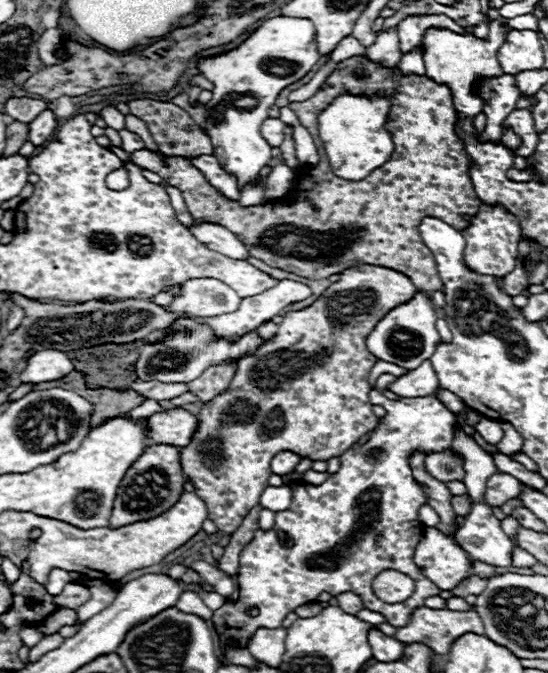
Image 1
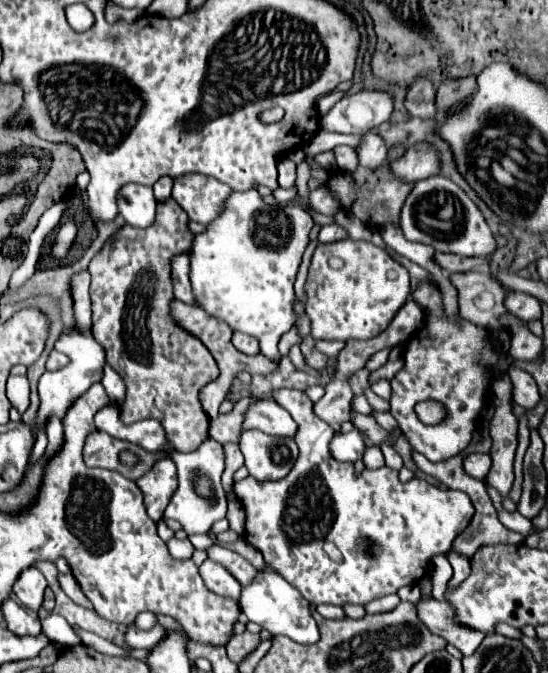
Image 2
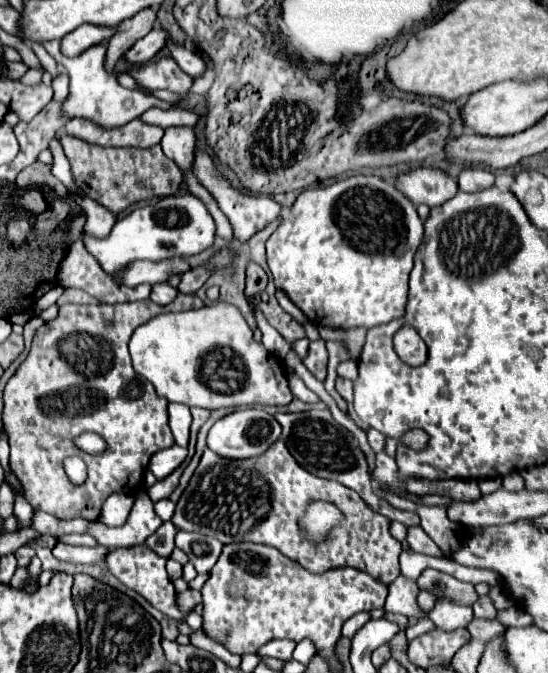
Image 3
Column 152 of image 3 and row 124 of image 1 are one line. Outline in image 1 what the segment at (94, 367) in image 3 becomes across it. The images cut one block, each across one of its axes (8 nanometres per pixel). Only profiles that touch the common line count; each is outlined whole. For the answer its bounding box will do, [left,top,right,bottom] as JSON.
[130,56,480,292]

